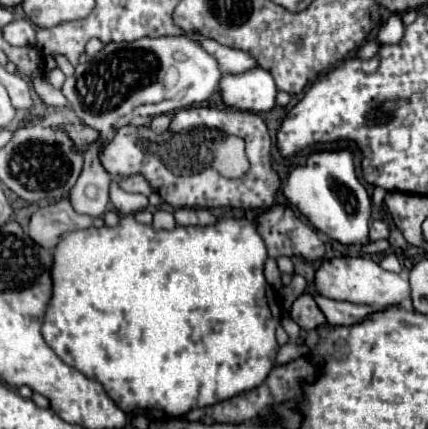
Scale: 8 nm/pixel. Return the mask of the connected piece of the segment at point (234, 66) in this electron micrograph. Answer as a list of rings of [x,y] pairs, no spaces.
[[[191,34],[191,38],[197,40],[209,54],[215,54],[215,58],[217,58],[217,62],[219,62],[219,66],[225,74],[243,74],[247,70],[257,68],[257,60],[249,52],[235,50],[235,48],[229,48],[229,46],[221,46],[215,40],[195,36],[195,34]]]

